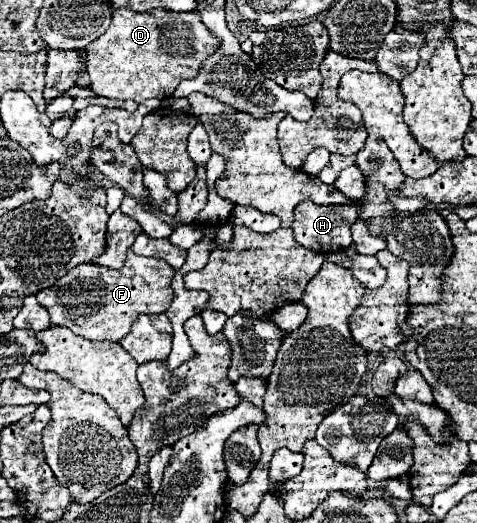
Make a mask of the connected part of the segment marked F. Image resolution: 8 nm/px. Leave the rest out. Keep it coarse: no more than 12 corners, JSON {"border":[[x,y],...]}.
{"border":[[128,251],[36,293],[52,325],[120,341],[172,303],[172,267]]}

